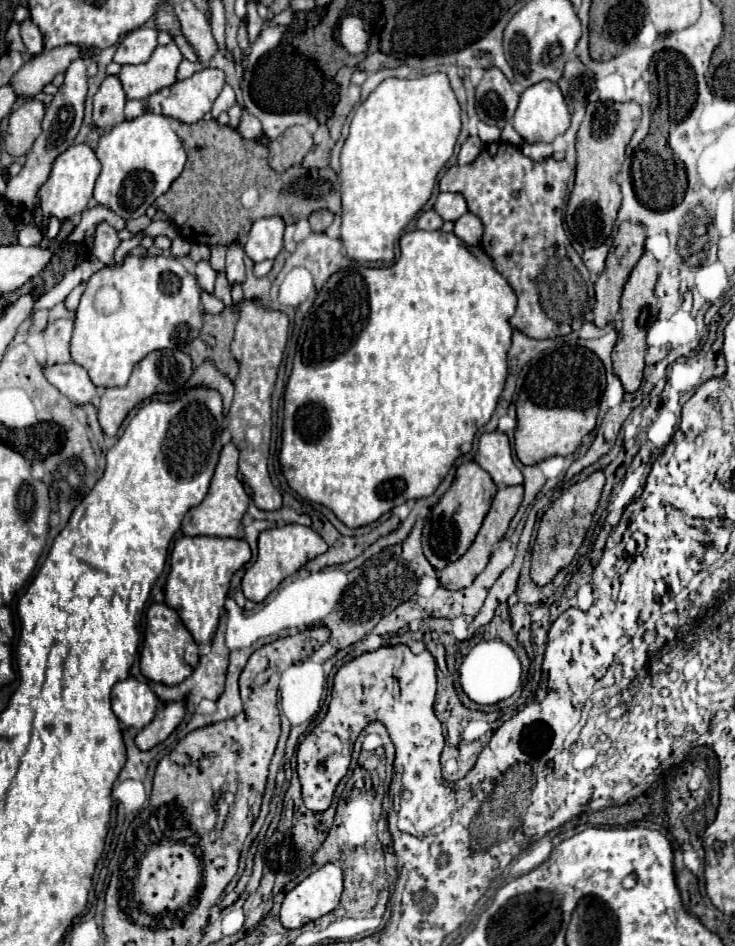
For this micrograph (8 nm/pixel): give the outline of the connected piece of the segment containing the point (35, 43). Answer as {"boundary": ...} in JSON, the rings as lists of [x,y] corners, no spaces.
{"boundary":[[[27,18],[21,24],[21,38],[23,38],[23,44],[27,48],[27,56],[33,58],[33,56],[39,56],[43,52],[43,36],[31,18]]]}

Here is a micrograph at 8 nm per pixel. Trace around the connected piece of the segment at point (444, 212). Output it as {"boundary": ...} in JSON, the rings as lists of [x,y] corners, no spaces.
{"boundary":[[[439,194],[437,202],[435,202],[435,210],[443,220],[453,220],[455,222],[469,208],[467,208],[467,202],[461,194]]]}

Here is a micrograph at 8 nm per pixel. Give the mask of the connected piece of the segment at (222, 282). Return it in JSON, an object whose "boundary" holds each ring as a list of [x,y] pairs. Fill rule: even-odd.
{"boundary":[[[225,272],[217,274],[217,280],[215,280],[215,296],[217,296],[219,300],[223,300],[225,306],[233,308],[233,300],[231,300],[231,292],[229,292],[229,286],[227,286]]]}

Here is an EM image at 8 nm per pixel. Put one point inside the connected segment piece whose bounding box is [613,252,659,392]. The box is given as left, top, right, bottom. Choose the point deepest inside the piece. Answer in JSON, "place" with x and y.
{"place":[639,307]}

